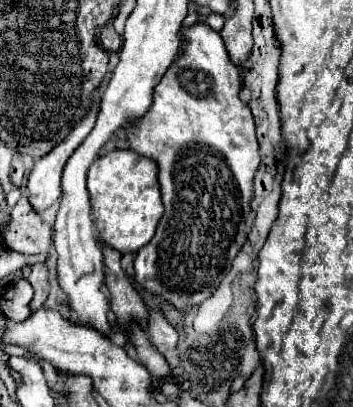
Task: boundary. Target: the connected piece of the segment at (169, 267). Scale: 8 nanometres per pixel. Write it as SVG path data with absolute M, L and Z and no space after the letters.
M199 22L187 28L183 36L187 38L183 56L169 66L155 86L151 110L129 128L127 136L137 154L159 164L159 186L165 206L155 236L135 256L135 280L149 294L163 298L181 312L189 312L219 288L247 240L253 176L261 164L261 152L255 138L253 114L239 98L239 68L229 60L219 32Z

